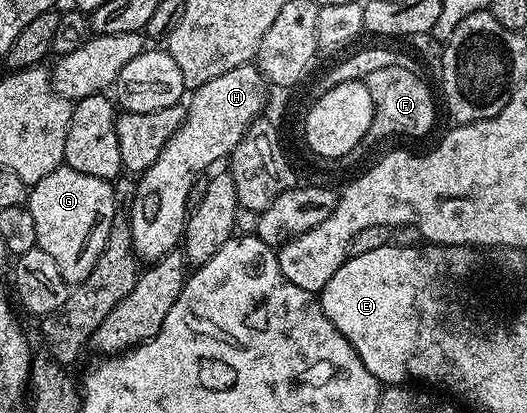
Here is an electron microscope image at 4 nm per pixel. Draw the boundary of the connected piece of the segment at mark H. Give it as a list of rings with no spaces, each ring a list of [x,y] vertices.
[[[249,64],[230,68],[230,72],[222,72],[222,76],[214,76],[214,80],[206,80],[206,84],[191,91],[192,98],[187,99],[186,120],[178,132],[170,136],[148,170],[139,175],[140,183],[132,198],[132,249],[141,259],[155,260],[177,249],[184,237],[184,224],[190,213],[188,197],[192,194],[196,174],[202,173],[211,162],[219,158],[227,159],[231,155],[250,124],[259,118],[264,106],[270,102],[268,90],[269,83],[261,74],[259,66]]]

